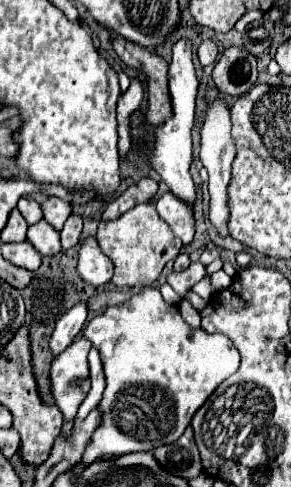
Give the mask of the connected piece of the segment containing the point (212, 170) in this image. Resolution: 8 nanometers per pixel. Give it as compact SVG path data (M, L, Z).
M216 98L206 114L204 126L200 130L202 134L202 148L200 148L200 160L204 168L208 170L208 192L210 192L210 212L208 218L218 234L228 234L228 184L232 174L232 160L236 156L236 146L232 140L232 120L230 120L230 108L224 98Z

